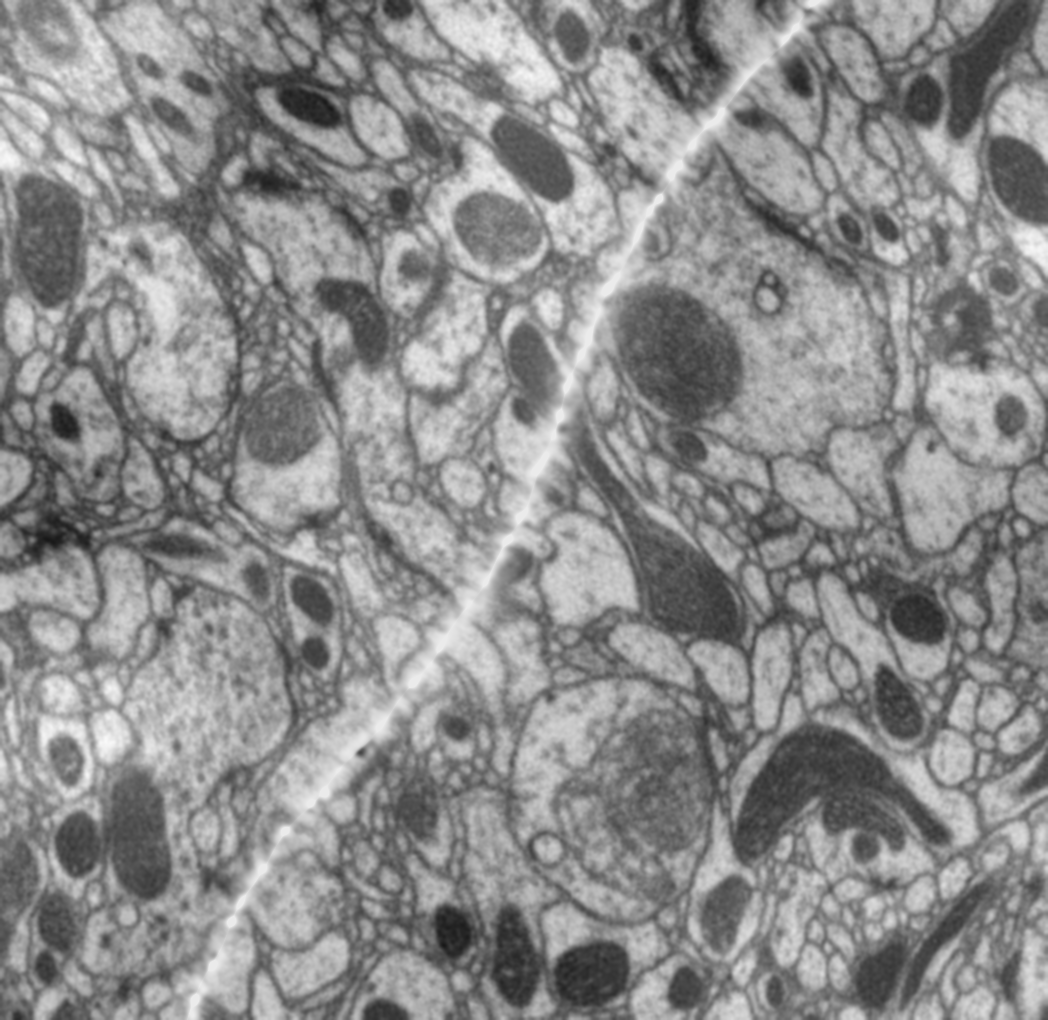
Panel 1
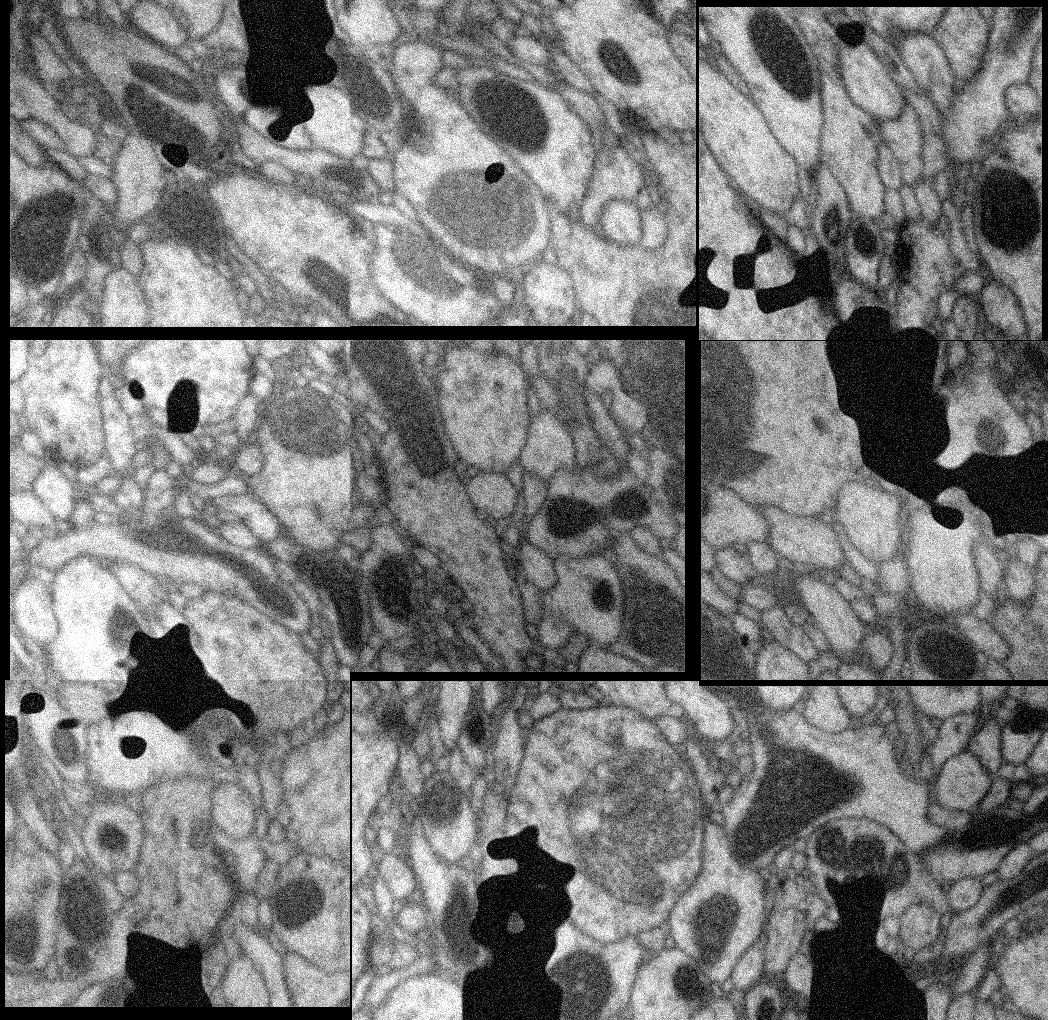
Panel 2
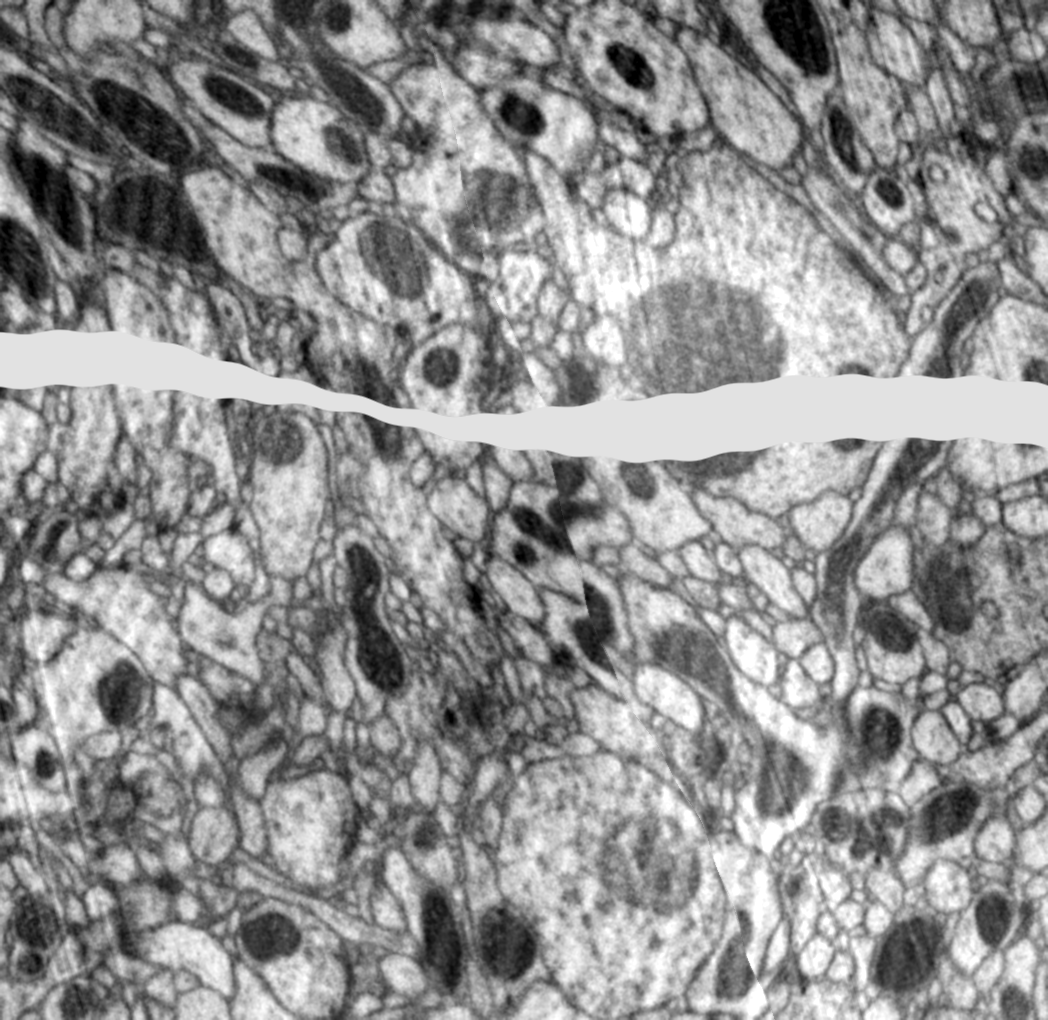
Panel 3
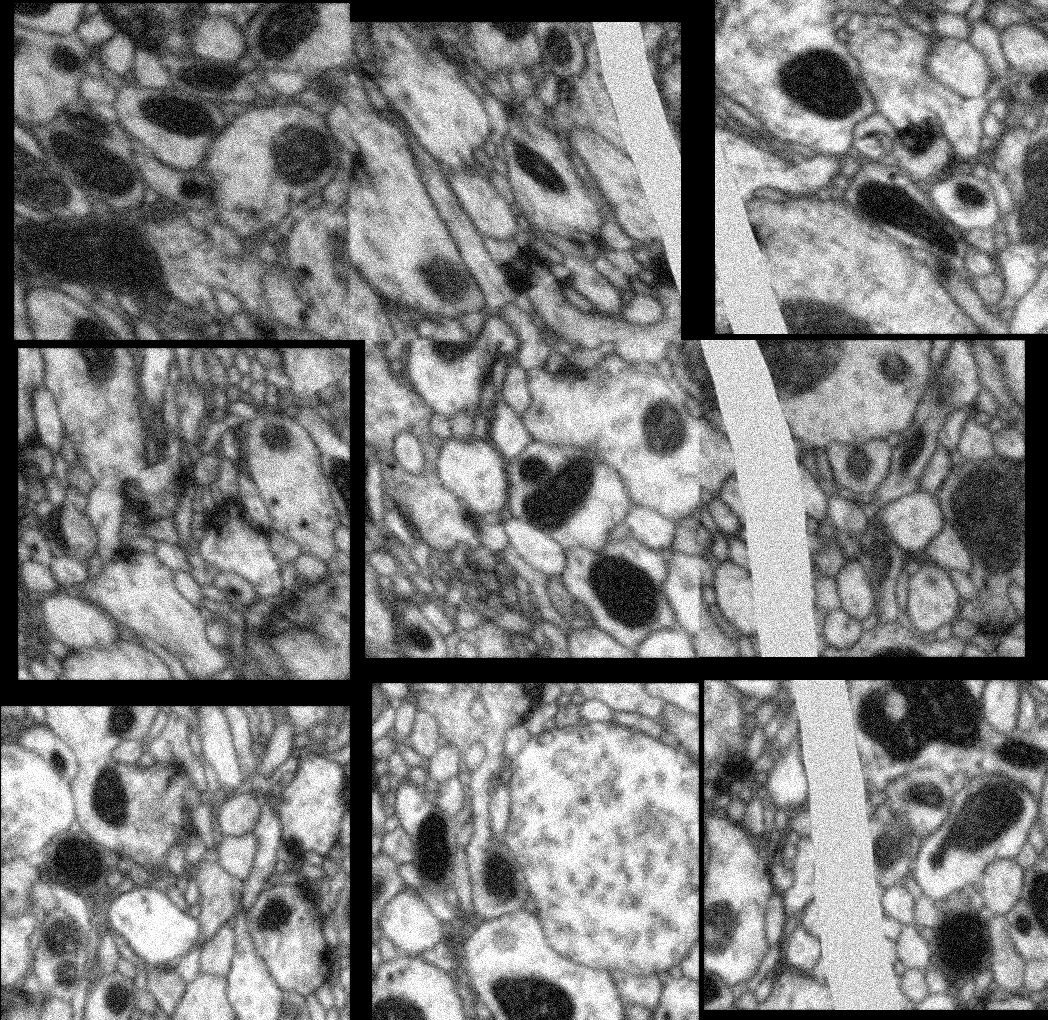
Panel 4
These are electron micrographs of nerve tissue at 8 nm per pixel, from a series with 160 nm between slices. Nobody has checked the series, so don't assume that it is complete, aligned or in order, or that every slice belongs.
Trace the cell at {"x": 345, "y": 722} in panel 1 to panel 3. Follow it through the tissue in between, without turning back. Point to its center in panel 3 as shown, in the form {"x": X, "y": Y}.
{"x": 311, "y": 821}

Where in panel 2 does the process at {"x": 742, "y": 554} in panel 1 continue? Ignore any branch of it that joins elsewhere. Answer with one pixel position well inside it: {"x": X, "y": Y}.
{"x": 707, "y": 590}

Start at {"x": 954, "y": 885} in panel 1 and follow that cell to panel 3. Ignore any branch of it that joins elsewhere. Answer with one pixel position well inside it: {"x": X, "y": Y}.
{"x": 996, "y": 839}

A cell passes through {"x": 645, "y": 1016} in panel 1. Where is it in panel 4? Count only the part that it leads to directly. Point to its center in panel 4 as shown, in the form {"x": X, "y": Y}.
{"x": 689, "y": 1012}

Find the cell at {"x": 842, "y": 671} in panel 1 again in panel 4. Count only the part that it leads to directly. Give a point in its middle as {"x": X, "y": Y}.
{"x": 855, "y": 593}

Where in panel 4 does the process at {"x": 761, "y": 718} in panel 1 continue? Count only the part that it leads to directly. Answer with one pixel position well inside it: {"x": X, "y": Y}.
{"x": 738, "y": 595}

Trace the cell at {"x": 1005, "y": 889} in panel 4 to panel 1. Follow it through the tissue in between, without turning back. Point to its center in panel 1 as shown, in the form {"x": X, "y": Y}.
{"x": 917, "y": 898}

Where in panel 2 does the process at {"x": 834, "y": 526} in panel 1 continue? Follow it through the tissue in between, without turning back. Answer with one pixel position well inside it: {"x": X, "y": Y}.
{"x": 806, "y": 540}

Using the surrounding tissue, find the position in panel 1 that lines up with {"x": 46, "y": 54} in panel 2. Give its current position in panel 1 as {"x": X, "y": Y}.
{"x": 44, "y": 36}

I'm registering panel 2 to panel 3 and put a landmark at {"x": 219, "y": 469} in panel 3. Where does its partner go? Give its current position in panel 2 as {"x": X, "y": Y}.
{"x": 220, "y": 432}

